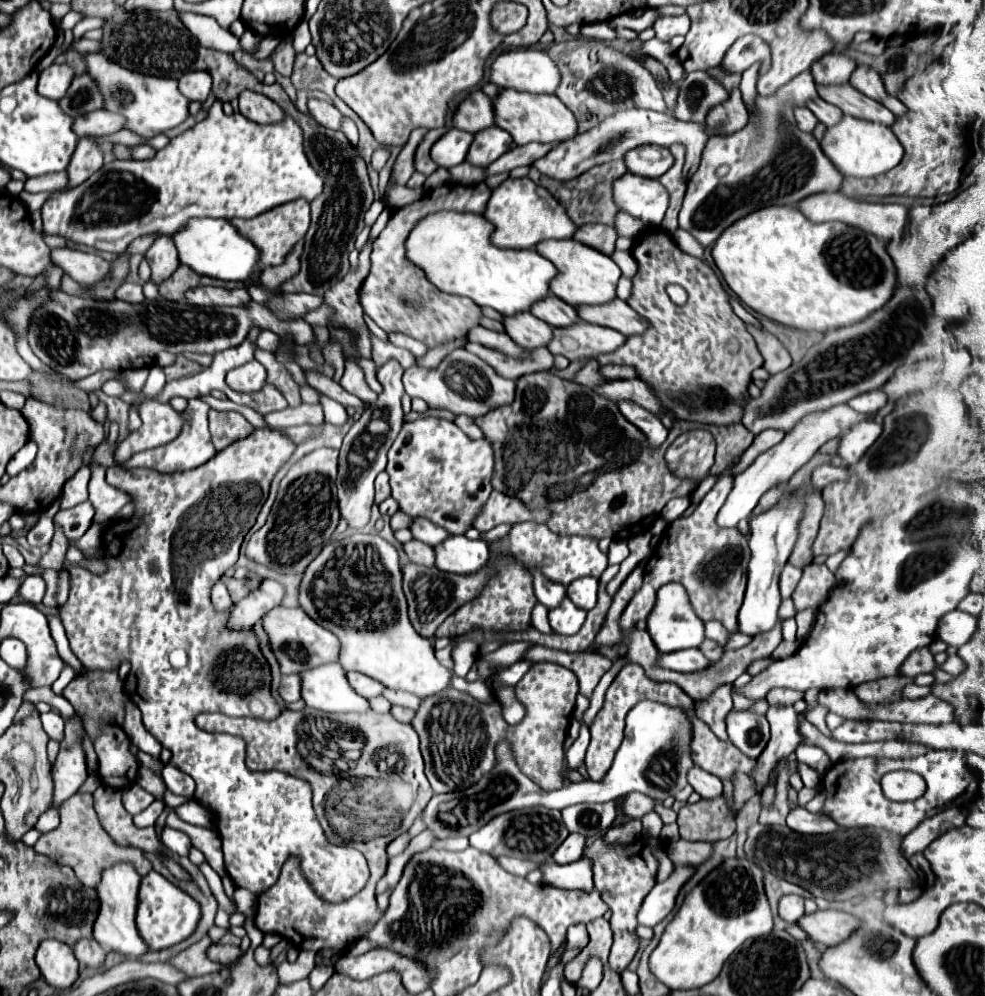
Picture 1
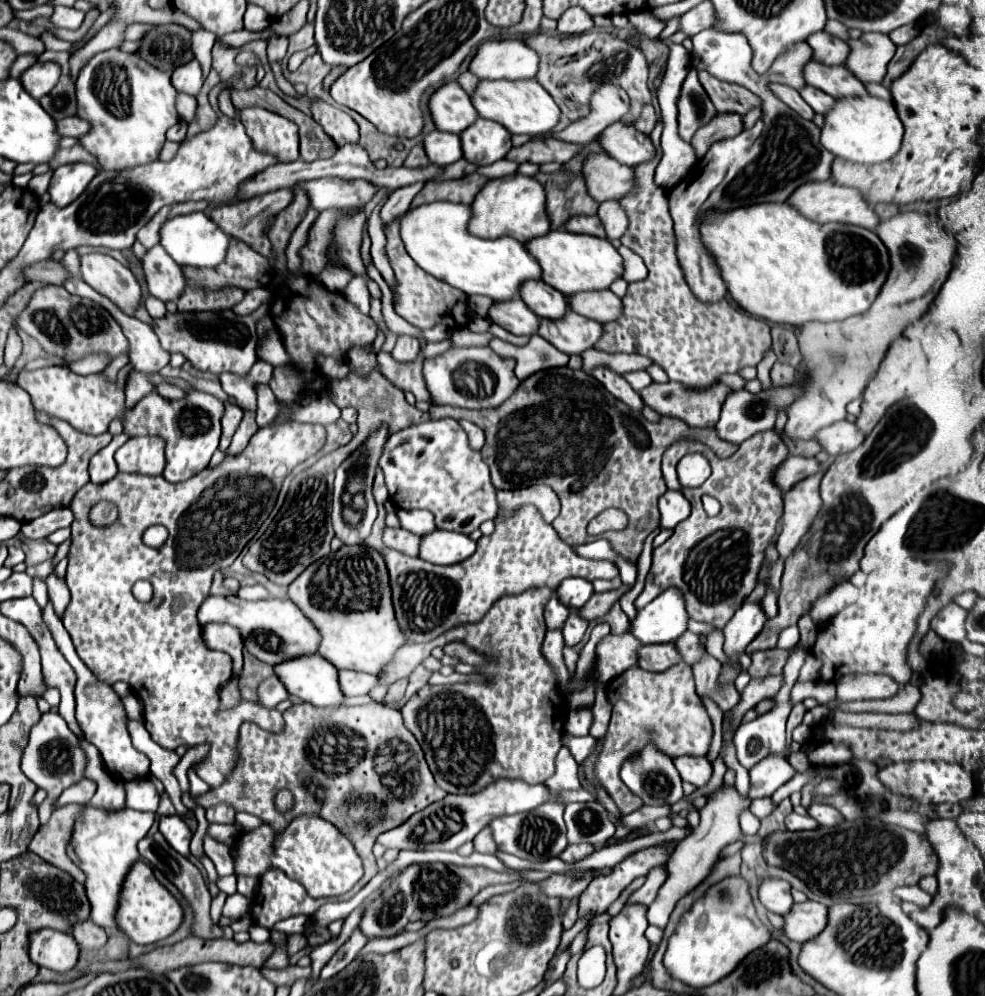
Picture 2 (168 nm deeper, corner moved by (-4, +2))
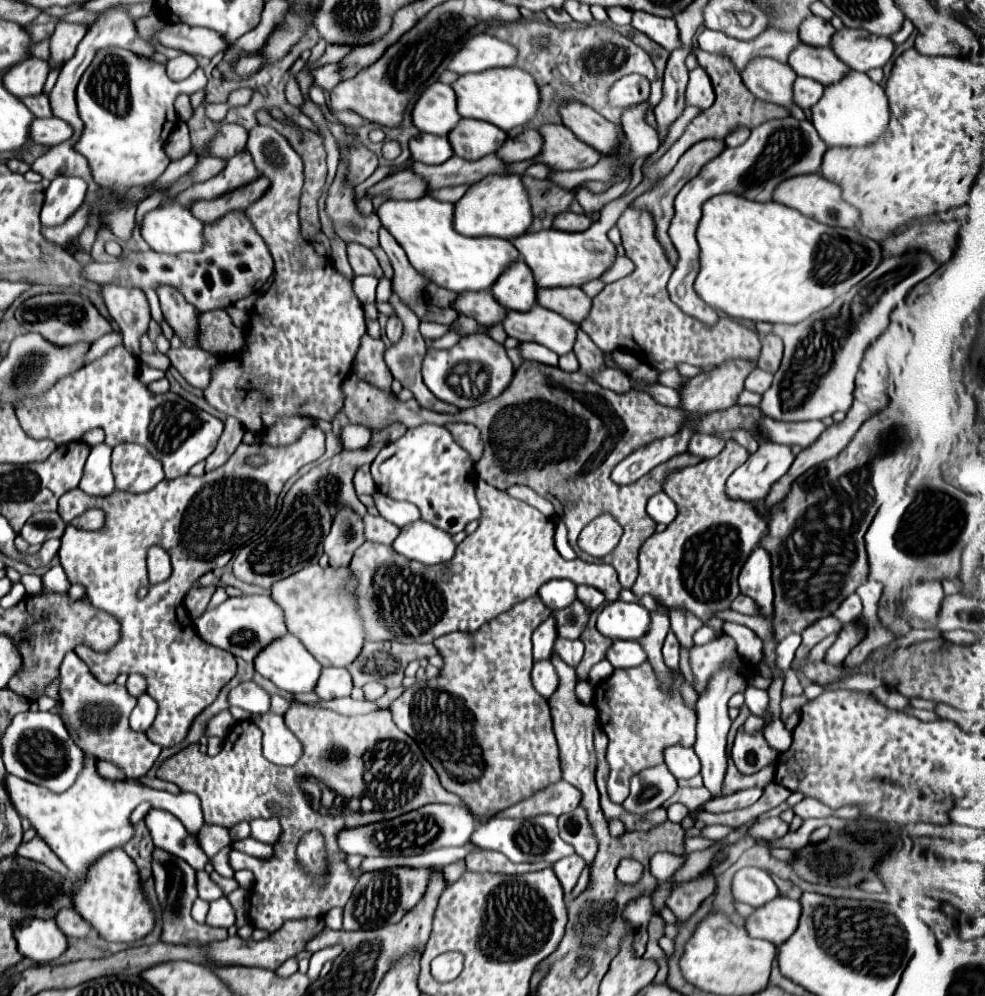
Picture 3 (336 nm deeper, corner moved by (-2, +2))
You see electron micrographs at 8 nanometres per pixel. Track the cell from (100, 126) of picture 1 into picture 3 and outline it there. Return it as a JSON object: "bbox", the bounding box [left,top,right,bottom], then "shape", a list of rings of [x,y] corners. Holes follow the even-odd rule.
{"bbox":[29,118,73,146],"shape":[[[35,118],[29,126],[29,142],[43,144],[43,146],[55,146],[67,140],[73,134],[69,124],[65,124],[59,118]]]}

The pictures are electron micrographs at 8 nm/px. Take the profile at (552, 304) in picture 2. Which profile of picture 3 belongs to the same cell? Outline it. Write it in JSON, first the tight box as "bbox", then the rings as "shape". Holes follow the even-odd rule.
{"bbox":[491,260,537,312],"shape":[[[523,260],[509,264],[491,286],[493,298],[503,308],[519,310],[519,312],[525,312],[535,304],[535,290],[537,286],[531,268]]]}

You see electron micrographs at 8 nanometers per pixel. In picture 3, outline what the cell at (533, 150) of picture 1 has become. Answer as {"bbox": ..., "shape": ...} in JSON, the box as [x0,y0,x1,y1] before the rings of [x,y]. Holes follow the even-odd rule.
{"bbox":[609,74,649,108],"shape":[[[629,74],[617,80],[609,92],[609,100],[613,106],[629,108],[639,102],[645,102],[649,98],[649,80],[641,74]]]}

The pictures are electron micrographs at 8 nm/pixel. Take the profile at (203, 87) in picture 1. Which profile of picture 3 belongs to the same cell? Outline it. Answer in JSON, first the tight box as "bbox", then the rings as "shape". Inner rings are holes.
{"bbox":[167,54,197,80],"shape":[[[181,54],[167,64],[167,74],[173,80],[185,80],[197,70],[197,60],[191,54]]]}

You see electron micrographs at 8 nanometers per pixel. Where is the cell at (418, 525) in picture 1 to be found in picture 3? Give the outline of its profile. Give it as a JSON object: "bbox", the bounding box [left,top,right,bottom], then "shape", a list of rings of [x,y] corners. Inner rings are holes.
{"bbox":[373,492,419,528],"shape":[[[375,492],[373,494],[373,502],[375,502],[375,508],[379,510],[379,514],[393,522],[395,526],[401,528],[401,524],[409,524],[413,520],[419,520],[419,510],[417,506],[409,504],[409,502],[401,502],[401,500],[393,500],[381,492]]]}

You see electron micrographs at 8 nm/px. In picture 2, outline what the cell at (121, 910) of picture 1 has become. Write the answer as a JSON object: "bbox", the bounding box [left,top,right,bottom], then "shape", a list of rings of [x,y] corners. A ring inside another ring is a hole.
{"bbox":[69,806,157,932],"shape":[[[85,806],[83,814],[75,824],[69,856],[87,874],[85,888],[87,888],[87,898],[91,902],[91,920],[105,930],[113,930],[113,932],[119,930],[117,910],[119,910],[123,882],[131,866],[141,858],[137,850],[137,842],[149,832],[155,818],[157,814],[153,812],[139,812],[131,808],[127,808],[127,812],[113,814],[113,812],[99,812],[91,806]]]}

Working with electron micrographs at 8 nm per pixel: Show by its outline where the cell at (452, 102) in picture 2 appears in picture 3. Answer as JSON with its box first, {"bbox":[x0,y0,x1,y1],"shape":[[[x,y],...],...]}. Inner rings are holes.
{"bbox":[411,82,461,136],"shape":[[[441,82],[431,84],[415,102],[411,120],[419,132],[447,136],[461,120],[461,116],[457,114],[453,88]]]}

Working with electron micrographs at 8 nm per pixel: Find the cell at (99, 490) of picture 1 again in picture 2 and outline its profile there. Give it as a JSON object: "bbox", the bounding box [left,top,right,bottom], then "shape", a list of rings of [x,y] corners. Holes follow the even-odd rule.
{"bbox":[88,434,129,484],"shape":[[[127,434],[113,436],[113,440],[109,442],[109,446],[105,446],[103,450],[99,450],[99,452],[91,458],[88,472],[90,481],[93,482],[93,484],[103,484],[103,482],[111,480],[111,478],[118,473],[117,464],[115,460],[113,460],[113,454],[115,454],[115,450],[121,448],[127,440],[129,440]]]}

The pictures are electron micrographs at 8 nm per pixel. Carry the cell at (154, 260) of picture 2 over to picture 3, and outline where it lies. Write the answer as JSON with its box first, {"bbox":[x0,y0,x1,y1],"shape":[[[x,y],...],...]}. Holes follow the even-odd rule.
{"bbox":[157,288,199,348],"shape":[[[157,288],[157,296],[163,310],[163,318],[173,328],[173,334],[179,336],[183,346],[197,348],[199,312],[173,288]]]}

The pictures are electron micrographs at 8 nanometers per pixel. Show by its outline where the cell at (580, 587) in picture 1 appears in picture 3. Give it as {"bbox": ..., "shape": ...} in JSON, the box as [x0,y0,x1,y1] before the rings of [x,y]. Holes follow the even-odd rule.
{"bbox":[537,580,577,610],"shape":[[[549,580],[539,588],[537,596],[549,610],[559,610],[559,608],[567,608],[571,602],[575,602],[575,598],[577,598],[575,590],[577,590],[577,586],[569,580]]]}

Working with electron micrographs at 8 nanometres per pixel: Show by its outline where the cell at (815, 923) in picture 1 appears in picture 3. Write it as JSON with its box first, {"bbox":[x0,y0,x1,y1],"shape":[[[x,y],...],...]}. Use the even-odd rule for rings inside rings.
{"bbox":[745,896,799,946],"shape":[[[777,896],[775,900],[755,908],[755,912],[745,918],[745,930],[751,938],[763,938],[775,946],[783,944],[787,936],[793,934],[799,920],[799,900],[789,900]]]}

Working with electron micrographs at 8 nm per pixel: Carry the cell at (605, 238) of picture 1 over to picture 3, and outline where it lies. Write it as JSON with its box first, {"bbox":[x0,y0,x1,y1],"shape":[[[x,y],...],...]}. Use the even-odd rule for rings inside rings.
{"bbox":[553,214,591,232],"shape":[[[557,214],[553,220],[553,228],[565,232],[583,232],[589,226],[591,226],[591,218],[587,214]]]}

